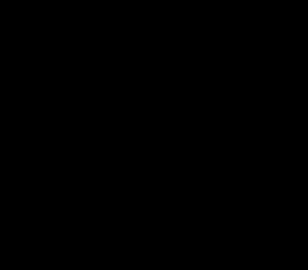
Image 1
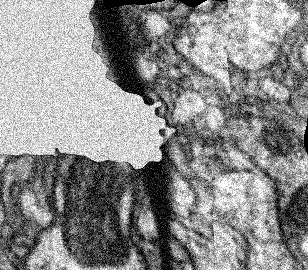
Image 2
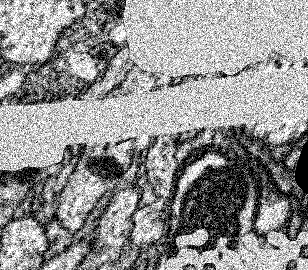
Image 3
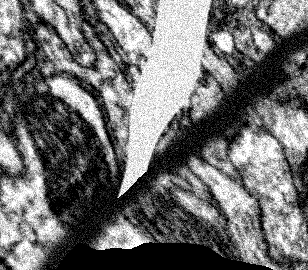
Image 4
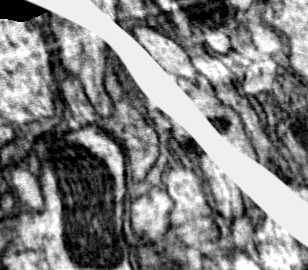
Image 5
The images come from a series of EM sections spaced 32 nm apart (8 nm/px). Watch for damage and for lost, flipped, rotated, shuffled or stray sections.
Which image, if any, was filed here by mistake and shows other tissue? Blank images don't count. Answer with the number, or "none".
none

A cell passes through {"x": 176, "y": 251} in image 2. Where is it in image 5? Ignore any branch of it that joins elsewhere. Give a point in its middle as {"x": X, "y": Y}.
{"x": 194, "y": 217}

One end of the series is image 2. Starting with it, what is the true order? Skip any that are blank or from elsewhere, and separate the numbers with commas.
2, 3, 4, 5

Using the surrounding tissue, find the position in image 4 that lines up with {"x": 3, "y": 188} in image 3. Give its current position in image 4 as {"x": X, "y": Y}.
{"x": 304, "y": 116}

